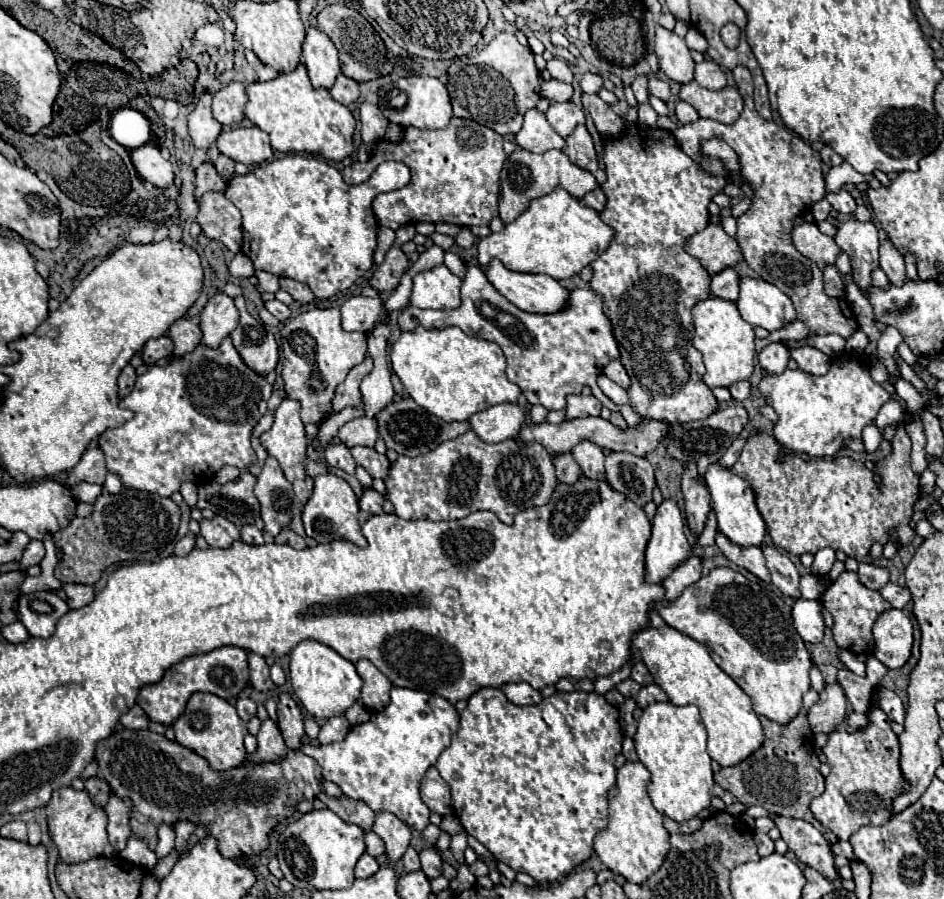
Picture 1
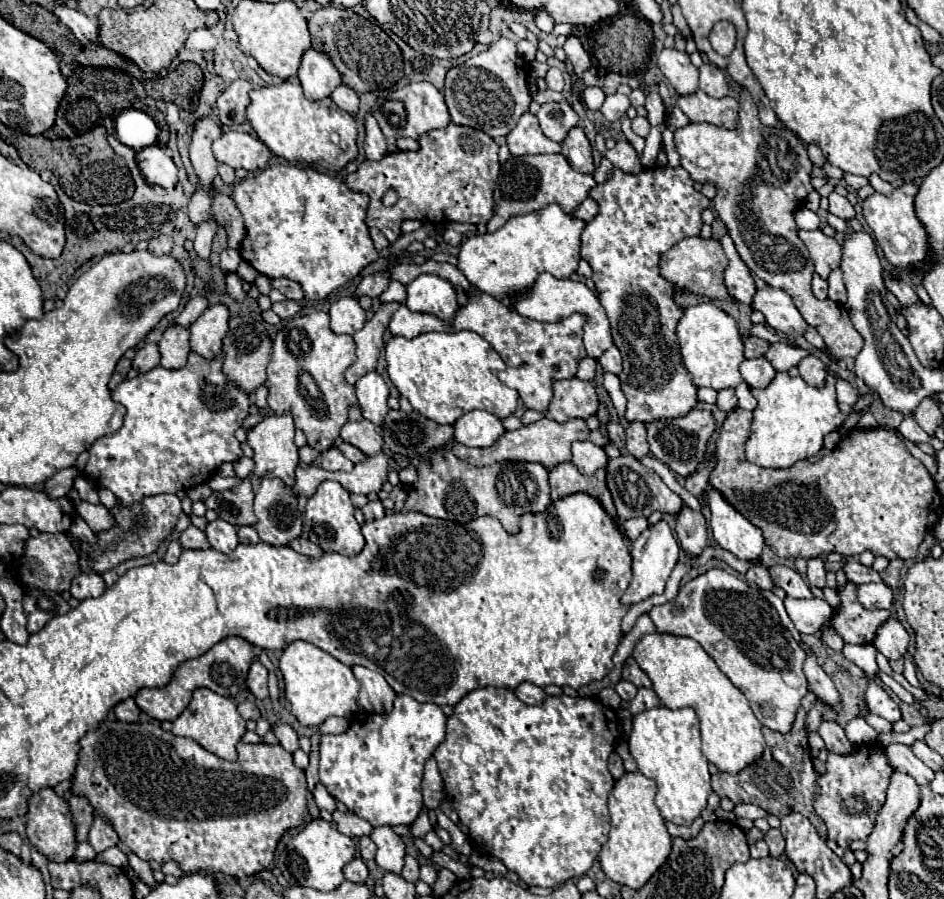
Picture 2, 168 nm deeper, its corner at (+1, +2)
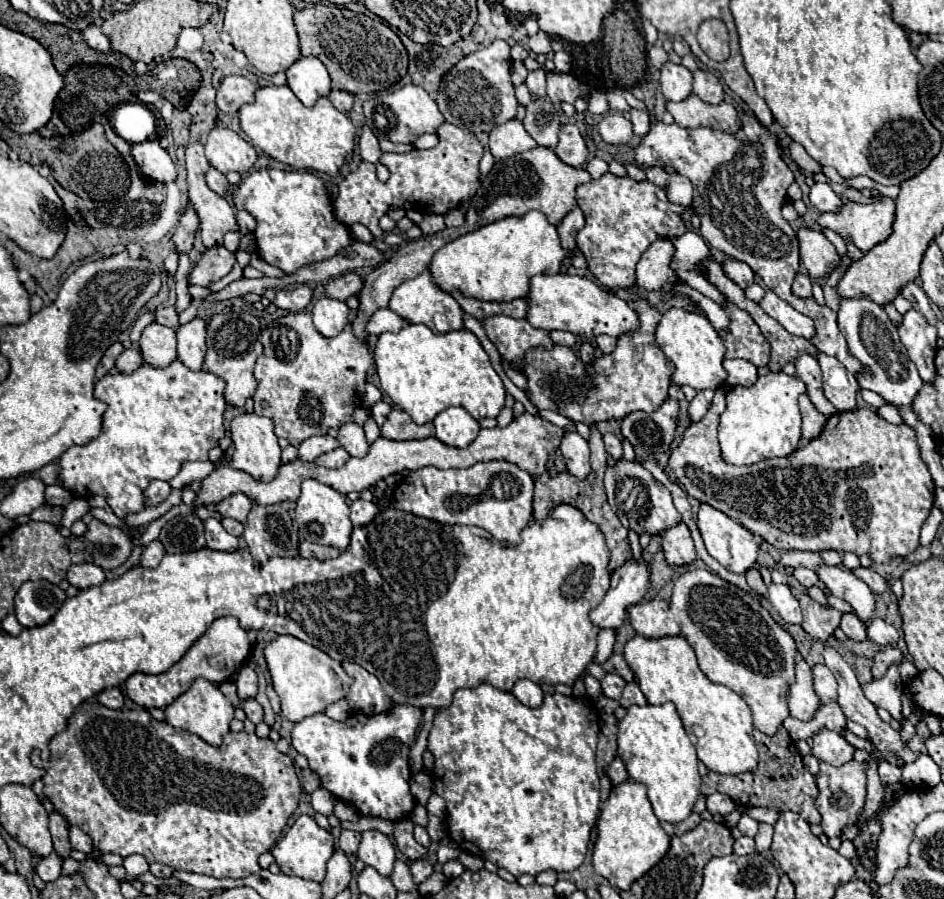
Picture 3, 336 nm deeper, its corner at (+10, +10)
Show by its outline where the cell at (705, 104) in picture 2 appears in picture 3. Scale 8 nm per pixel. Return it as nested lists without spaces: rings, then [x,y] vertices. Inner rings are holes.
[[[690,95],[678,103],[668,101],[666,109],[672,113],[674,121],[682,127],[712,127],[726,133],[734,133],[740,127],[734,105],[726,101],[712,105],[696,95]]]

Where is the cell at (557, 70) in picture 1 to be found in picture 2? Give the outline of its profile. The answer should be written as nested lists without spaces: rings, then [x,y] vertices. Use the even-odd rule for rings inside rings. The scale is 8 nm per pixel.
[[[551,67],[545,75],[545,81],[547,81],[547,89],[553,89],[553,91],[563,91],[563,73],[555,67]]]

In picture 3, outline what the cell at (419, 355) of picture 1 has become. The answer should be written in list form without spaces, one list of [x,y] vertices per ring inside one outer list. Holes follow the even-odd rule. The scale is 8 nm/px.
[[[408,325],[400,333],[382,333],[374,349],[380,387],[416,423],[428,423],[450,405],[464,407],[476,419],[498,417],[504,407],[504,383],[490,365],[478,337],[466,329],[434,333],[426,325]]]

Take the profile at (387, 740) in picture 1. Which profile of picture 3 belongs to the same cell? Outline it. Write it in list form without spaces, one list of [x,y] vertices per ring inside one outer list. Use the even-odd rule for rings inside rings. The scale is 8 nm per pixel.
[[[400,703],[392,705],[392,709],[386,713],[376,713],[376,715],[354,713],[346,721],[334,721],[324,713],[316,713],[294,725],[292,747],[308,759],[310,769],[320,777],[320,785],[328,789],[336,799],[354,805],[360,811],[360,815],[398,821],[410,817],[416,805],[416,799],[410,793],[408,753],[422,729],[422,723],[424,723],[424,711],[420,707],[400,705]]]

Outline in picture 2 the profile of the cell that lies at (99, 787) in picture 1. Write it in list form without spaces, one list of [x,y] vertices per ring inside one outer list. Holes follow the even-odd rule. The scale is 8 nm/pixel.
[[[71,795],[67,803],[69,803],[71,819],[75,823],[75,839],[77,839],[77,843],[83,843],[87,839],[89,827],[93,823],[93,807],[89,805],[89,801],[85,797],[77,797],[77,795]]]

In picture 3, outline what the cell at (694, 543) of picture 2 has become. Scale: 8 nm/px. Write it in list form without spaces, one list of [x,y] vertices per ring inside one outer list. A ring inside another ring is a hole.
[[[684,521],[676,523],[674,527],[668,527],[662,533],[662,549],[668,565],[686,565],[696,559],[694,541]]]

